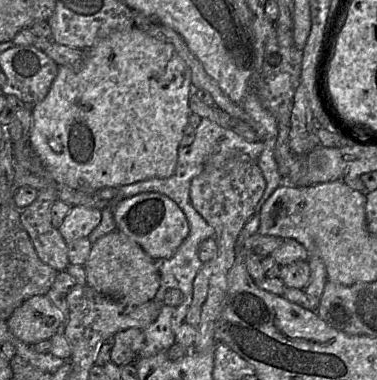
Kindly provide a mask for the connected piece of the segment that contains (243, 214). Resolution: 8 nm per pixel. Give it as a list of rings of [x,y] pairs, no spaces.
[[[225,148],[211,154],[203,171],[191,182],[190,198],[194,208],[213,227],[217,243],[216,255],[204,263],[193,283],[193,298],[185,322],[196,332],[193,352],[198,353],[215,344],[214,324],[221,311],[227,291],[227,275],[236,257],[236,240],[266,188],[257,161],[236,149]]]

